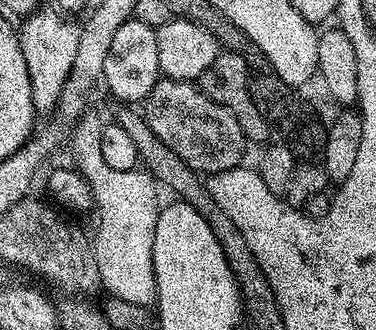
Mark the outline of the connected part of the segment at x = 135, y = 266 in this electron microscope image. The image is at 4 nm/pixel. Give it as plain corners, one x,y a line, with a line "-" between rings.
84,116
75,123
74,129
76,129
72,134
72,154
76,157
74,166
90,184
95,213
100,213
100,227
96,230
96,238
94,234
100,285
105,291
108,289
107,293
111,297
118,300
130,300
130,304
151,307
156,301
156,281
152,271
152,233
156,227
154,209
152,210
154,179
143,168
118,172
118,168
110,168
110,164
102,160
102,144
100,143
102,122
98,119

